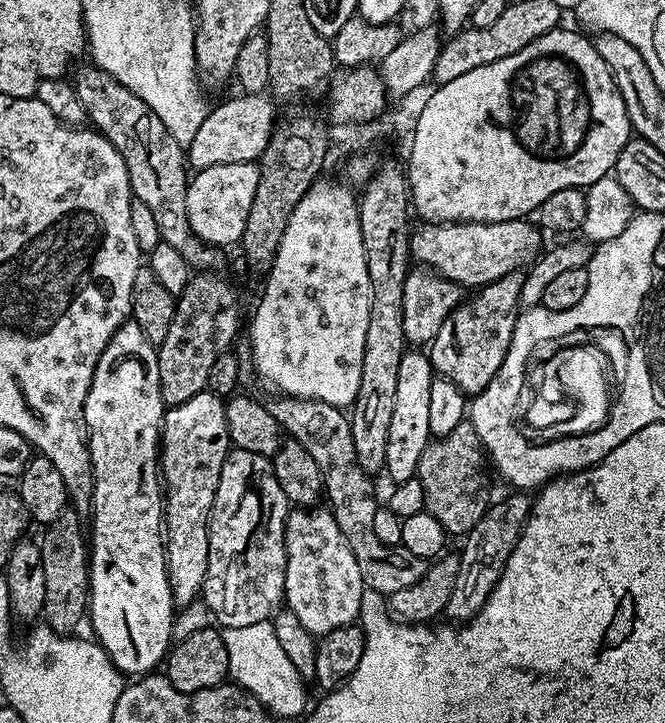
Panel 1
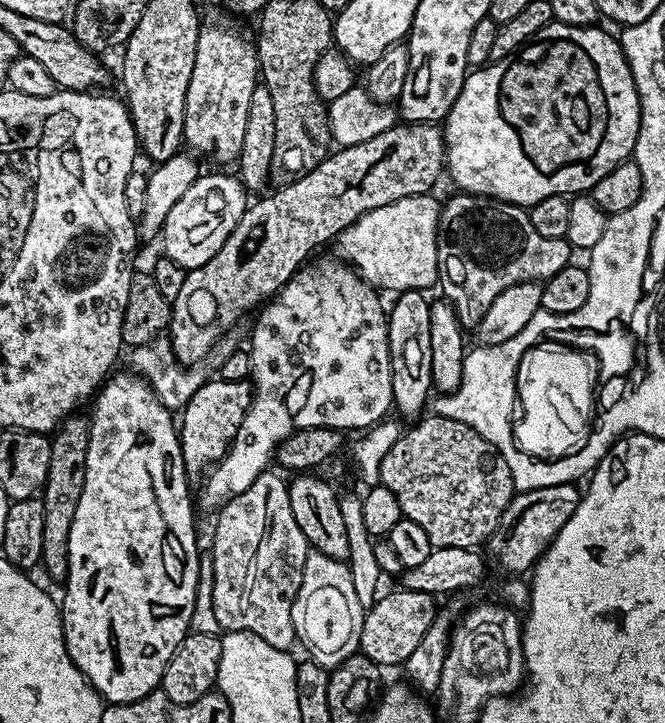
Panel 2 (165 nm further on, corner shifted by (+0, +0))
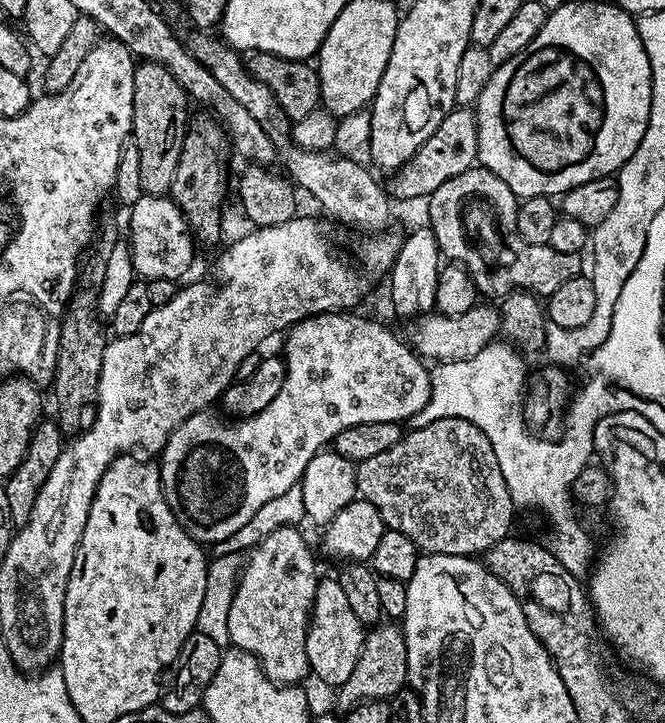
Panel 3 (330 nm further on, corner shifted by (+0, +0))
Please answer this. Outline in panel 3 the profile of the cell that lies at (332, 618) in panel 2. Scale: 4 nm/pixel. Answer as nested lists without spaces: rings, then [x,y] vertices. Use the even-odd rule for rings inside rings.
[[[321,579],[316,585],[314,602],[312,603],[312,619],[308,622],[308,633],[306,634],[306,658],[313,677],[317,676],[324,684],[339,686],[350,678],[354,666],[358,666],[358,654],[364,645],[366,635],[365,625],[355,616],[354,609],[350,607],[350,602],[346,598],[346,593],[342,590],[339,579]]]

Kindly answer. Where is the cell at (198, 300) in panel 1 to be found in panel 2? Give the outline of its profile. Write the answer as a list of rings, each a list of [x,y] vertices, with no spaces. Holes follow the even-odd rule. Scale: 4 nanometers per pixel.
[[[397,122],[392,125],[390,130],[386,130],[382,134],[378,134],[375,138],[370,138],[370,142],[358,142],[358,146],[346,146],[345,148],[337,147],[322,163],[314,166],[302,176],[297,176],[294,180],[289,180],[287,184],[279,185],[269,196],[261,195],[261,200],[253,199],[249,203],[248,209],[242,214],[242,218],[238,222],[238,226],[234,226],[234,230],[230,234],[230,238],[226,238],[226,242],[222,242],[222,250],[218,250],[218,254],[214,254],[214,258],[210,258],[210,262],[206,262],[206,266],[198,266],[188,272],[186,282],[182,282],[182,291],[178,294],[176,300],[171,301],[172,321],[168,324],[167,335],[172,342],[174,354],[180,359],[181,364],[185,366],[196,366],[211,354],[219,345],[220,341],[225,339],[228,331],[247,314],[251,308],[258,304],[263,305],[272,299],[287,280],[291,280],[297,272],[300,271],[302,265],[309,259],[315,248],[320,248],[324,243],[335,241],[340,233],[345,232],[352,223],[358,218],[362,218],[362,214],[366,214],[370,210],[378,210],[378,206],[390,206],[390,202],[398,202],[398,198],[410,198],[411,196],[423,196],[433,191],[432,187],[436,184],[436,179],[442,176],[446,165],[444,162],[444,133],[435,123],[431,124],[410,124],[407,122]]]

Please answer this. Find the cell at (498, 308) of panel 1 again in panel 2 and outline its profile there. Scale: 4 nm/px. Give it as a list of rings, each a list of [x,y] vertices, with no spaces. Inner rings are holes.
[[[455,195],[445,199],[440,210],[438,288],[460,319],[460,327],[474,330],[502,290],[518,282],[549,280],[573,259],[574,249],[565,238],[542,238],[521,205],[489,196]]]

